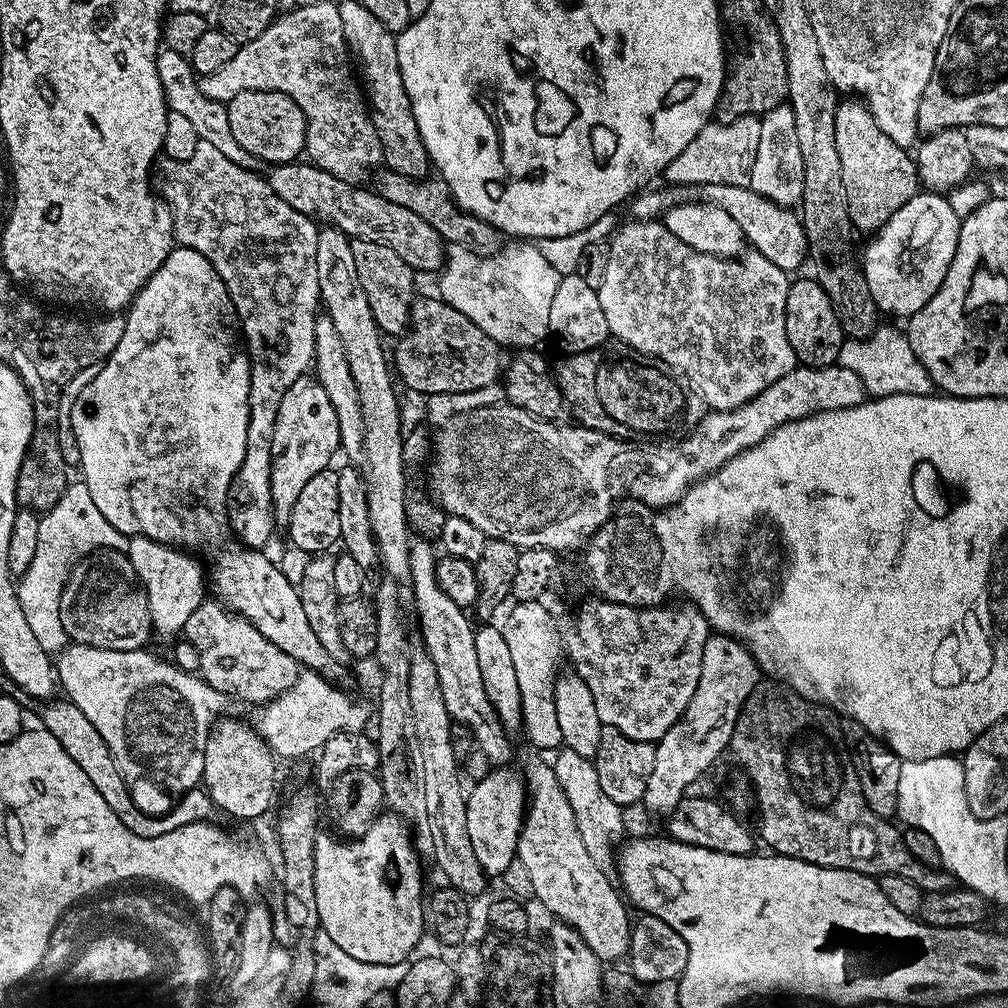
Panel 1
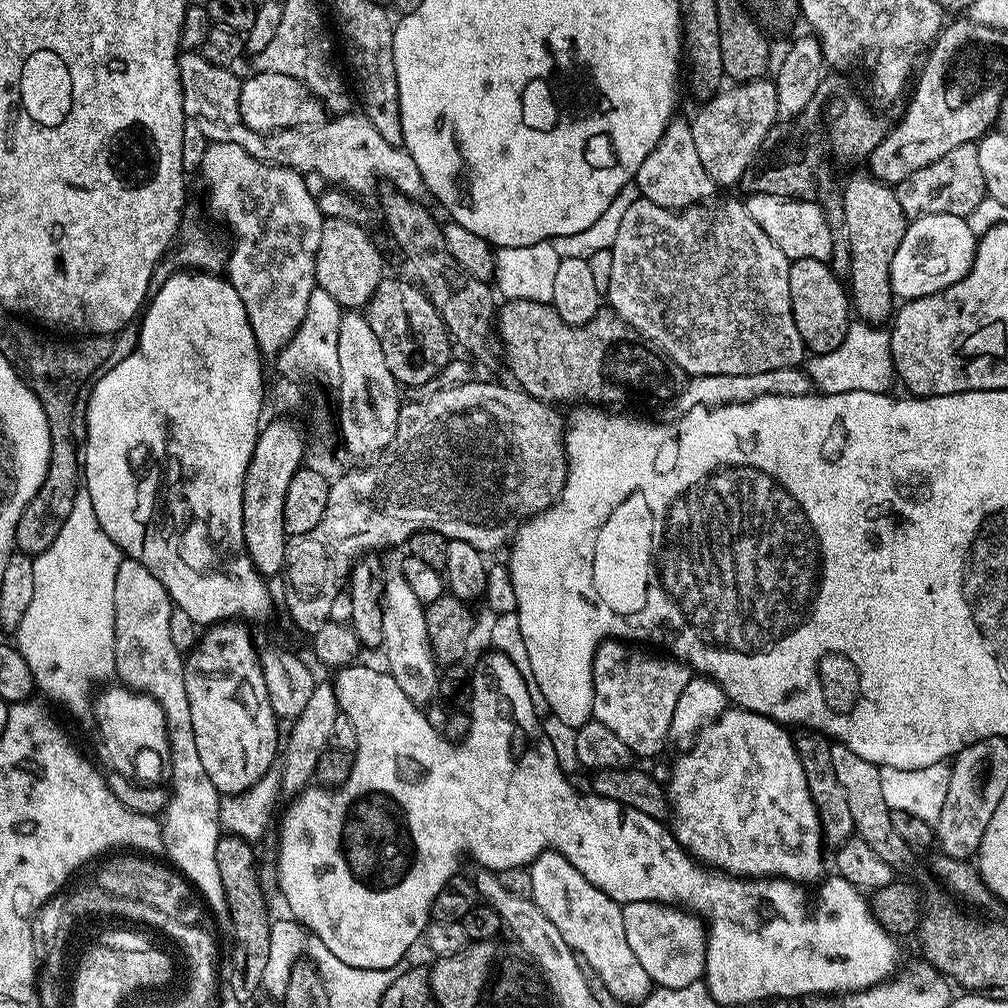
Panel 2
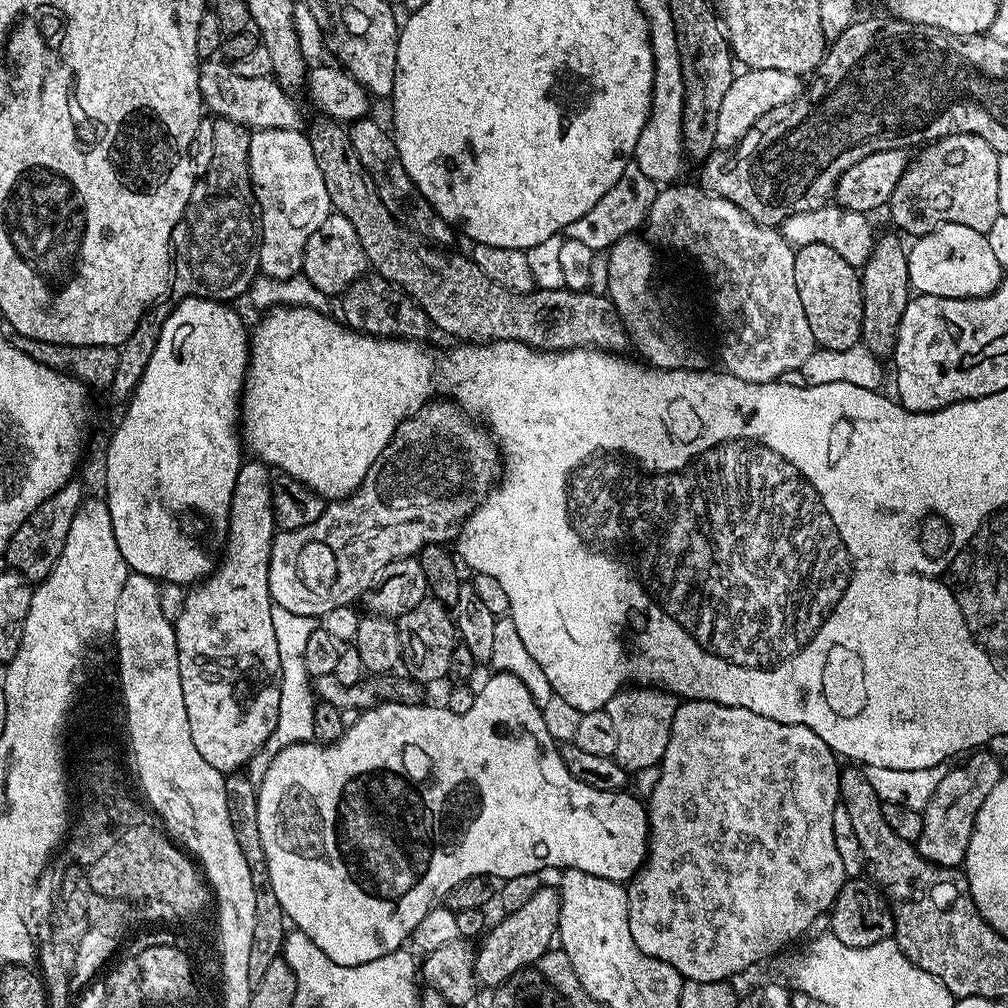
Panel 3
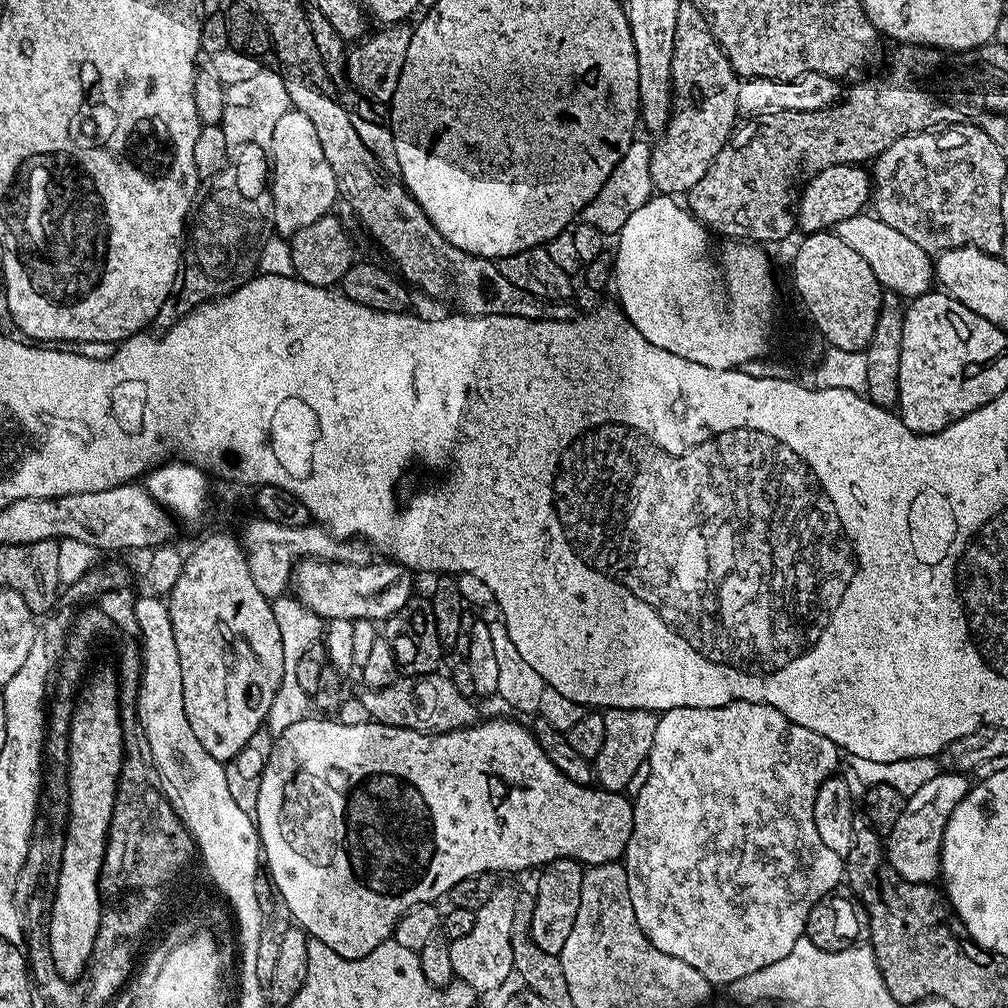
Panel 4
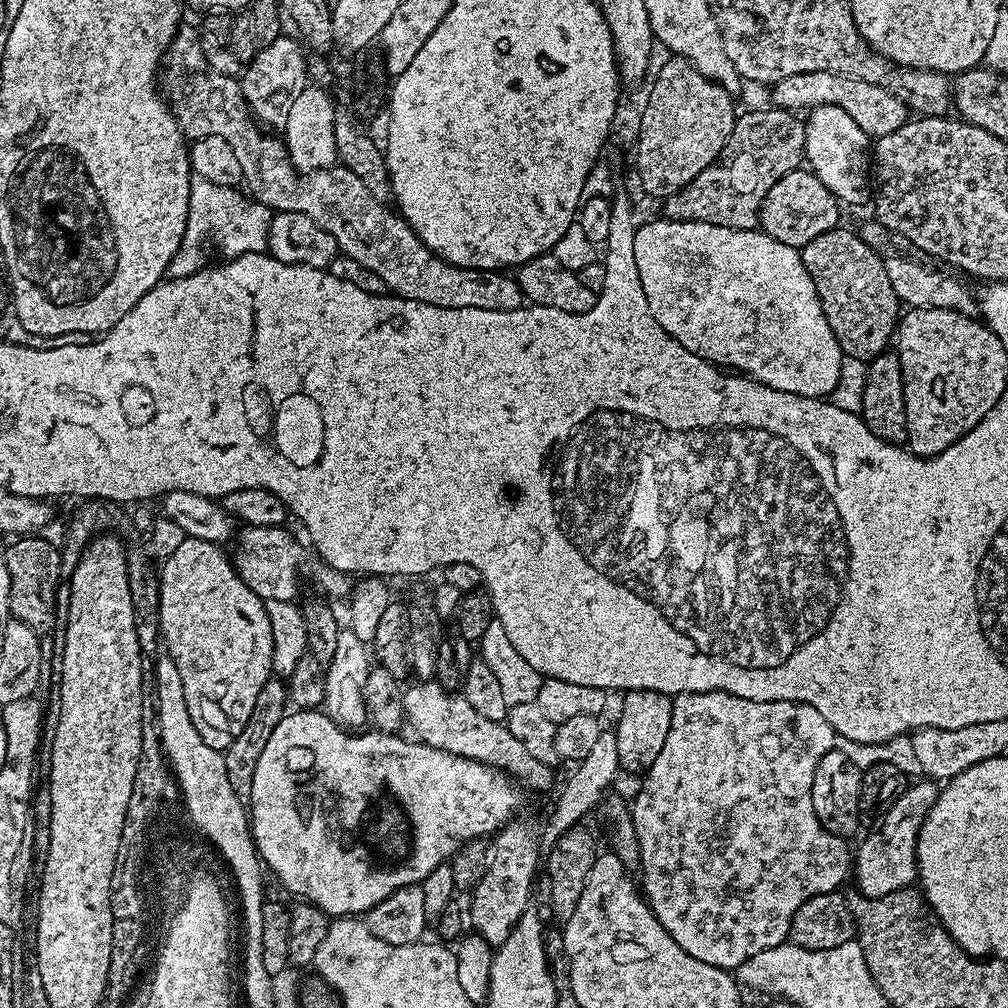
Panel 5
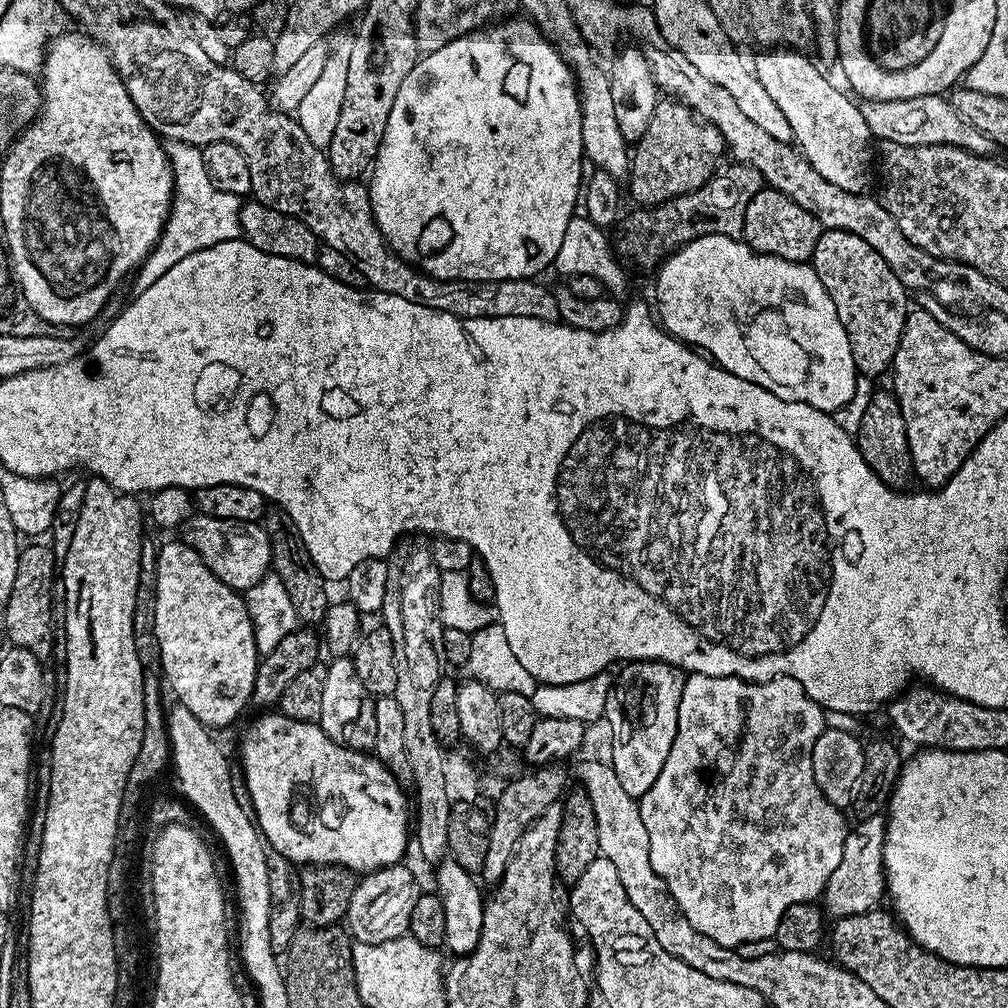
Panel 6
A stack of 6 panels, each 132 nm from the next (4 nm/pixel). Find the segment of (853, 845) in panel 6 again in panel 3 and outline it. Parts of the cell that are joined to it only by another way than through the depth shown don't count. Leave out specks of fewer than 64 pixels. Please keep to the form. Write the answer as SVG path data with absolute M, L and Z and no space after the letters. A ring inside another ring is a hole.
M988 750L973 751L965 760L968 761L957 768L949 767L946 778L938 783L938 788L922 811L924 832L915 840L922 858L943 868L960 868L963 865L966 846L970 846L970 834L974 830L974 818L982 802L986 802L986 794L998 786L1002 775L999 762Z

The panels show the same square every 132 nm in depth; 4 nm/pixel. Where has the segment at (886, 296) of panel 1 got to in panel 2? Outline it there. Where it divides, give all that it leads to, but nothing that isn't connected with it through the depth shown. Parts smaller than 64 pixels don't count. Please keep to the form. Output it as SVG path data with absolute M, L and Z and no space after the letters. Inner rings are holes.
M926 214L909 223L902 242L890 262L890 286L893 297L901 301L917 300L949 288L972 269L978 243L977 233L970 230L967 219L954 214Z

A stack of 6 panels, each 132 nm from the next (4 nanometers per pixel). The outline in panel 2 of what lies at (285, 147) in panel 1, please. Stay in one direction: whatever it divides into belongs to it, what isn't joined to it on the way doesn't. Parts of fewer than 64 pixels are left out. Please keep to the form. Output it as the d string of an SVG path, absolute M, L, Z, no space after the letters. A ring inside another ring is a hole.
M253 71L251 75L240 85L240 117L250 130L257 134L307 130L325 119L325 109L302 82L273 72Z

